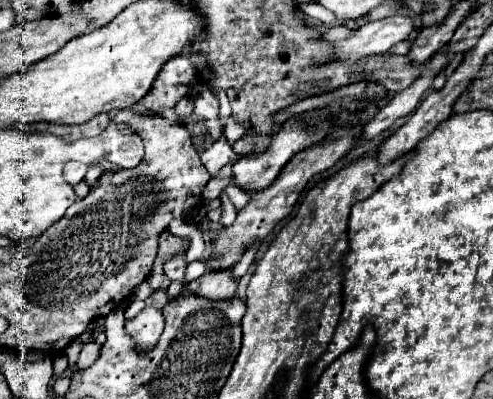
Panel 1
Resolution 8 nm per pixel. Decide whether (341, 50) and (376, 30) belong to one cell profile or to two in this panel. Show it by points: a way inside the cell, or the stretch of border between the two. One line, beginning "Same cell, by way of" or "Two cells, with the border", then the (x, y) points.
Same cell, by way of (360, 42)

